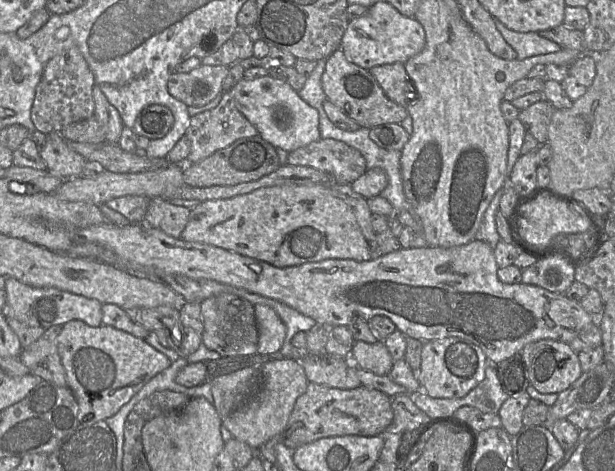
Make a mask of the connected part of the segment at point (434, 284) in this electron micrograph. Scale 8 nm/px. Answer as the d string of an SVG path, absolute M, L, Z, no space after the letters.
M145 223L130 224L126 226L99 224L77 230L75 233L75 243L72 246L70 253L65 254L82 258L97 259L110 265L118 265L126 269L133 270L134 272L144 272L144 274L148 276L159 279L162 279L162 277L167 275L180 274L197 281L214 280L219 283L232 285L245 289L251 293L277 300L295 309L301 314L313 318L317 323L327 323L332 326L348 326L356 318L363 318L364 320L369 321L375 316L385 316L391 319L397 330L399 330L407 338L414 338L421 341L441 340L448 337L463 338L479 346L489 362L496 364L516 354L520 354L522 349L527 344L539 340L550 339L569 344L586 326L597 322L596 317L589 314L581 306L580 302L567 298L565 294L550 292L539 286L523 284L522 282L517 284L506 284L501 282L497 275L499 268L495 260L493 248L487 242L476 239L465 245L450 248L430 246L408 249L400 248L397 251L369 261L358 262L350 259L326 259L319 262L311 262L297 266L279 268L263 260L248 257L213 245L200 242L189 242L180 238L171 237L159 229L147 226Z

